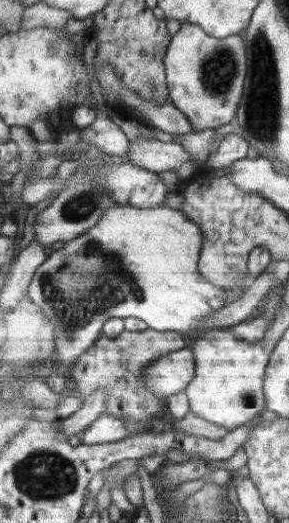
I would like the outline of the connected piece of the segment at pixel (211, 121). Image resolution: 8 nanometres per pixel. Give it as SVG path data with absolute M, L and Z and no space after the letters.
M184 22L179 32L174 36L174 42L166 57L168 82L170 83L174 102L192 119L196 131L215 130L221 125L237 121L250 72L248 42L238 34L228 38L215 37L203 26L191 22Z

